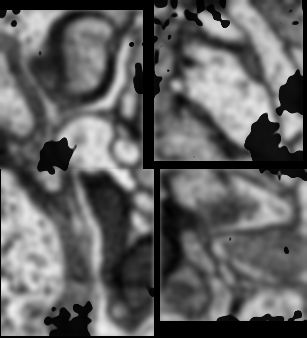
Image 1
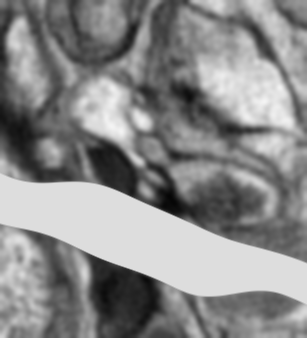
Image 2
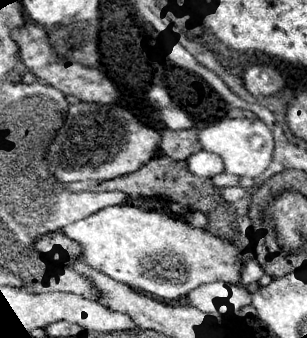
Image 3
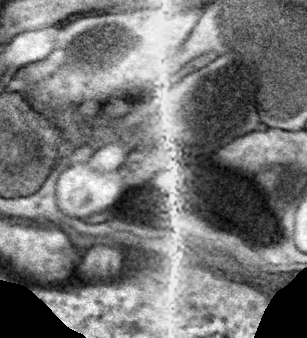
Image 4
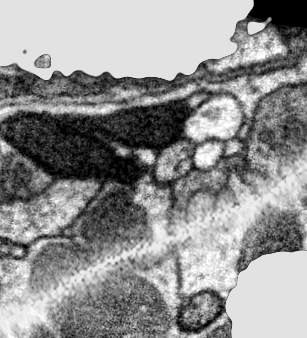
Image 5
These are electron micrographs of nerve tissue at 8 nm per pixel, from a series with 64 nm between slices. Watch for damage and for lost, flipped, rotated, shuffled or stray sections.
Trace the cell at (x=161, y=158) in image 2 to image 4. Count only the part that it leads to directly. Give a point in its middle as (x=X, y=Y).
(x=142, y=163)

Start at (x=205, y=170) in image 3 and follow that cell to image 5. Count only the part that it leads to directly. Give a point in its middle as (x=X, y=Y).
(x=204, y=157)

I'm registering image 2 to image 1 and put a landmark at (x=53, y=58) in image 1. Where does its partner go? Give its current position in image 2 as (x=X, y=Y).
(x=76, y=17)

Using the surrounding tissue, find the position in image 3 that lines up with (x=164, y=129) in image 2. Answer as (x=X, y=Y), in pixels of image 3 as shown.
(x=175, y=174)

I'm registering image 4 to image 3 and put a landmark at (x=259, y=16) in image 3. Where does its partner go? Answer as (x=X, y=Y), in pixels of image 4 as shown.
(x=141, y=309)

